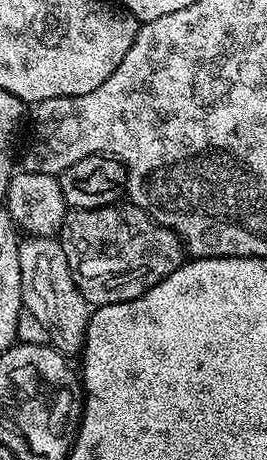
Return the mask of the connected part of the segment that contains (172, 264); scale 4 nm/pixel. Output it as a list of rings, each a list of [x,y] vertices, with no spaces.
[[[128,202],[66,211],[59,239],[77,289],[91,306],[139,298],[187,259],[181,239],[170,228],[155,223],[143,209]]]

